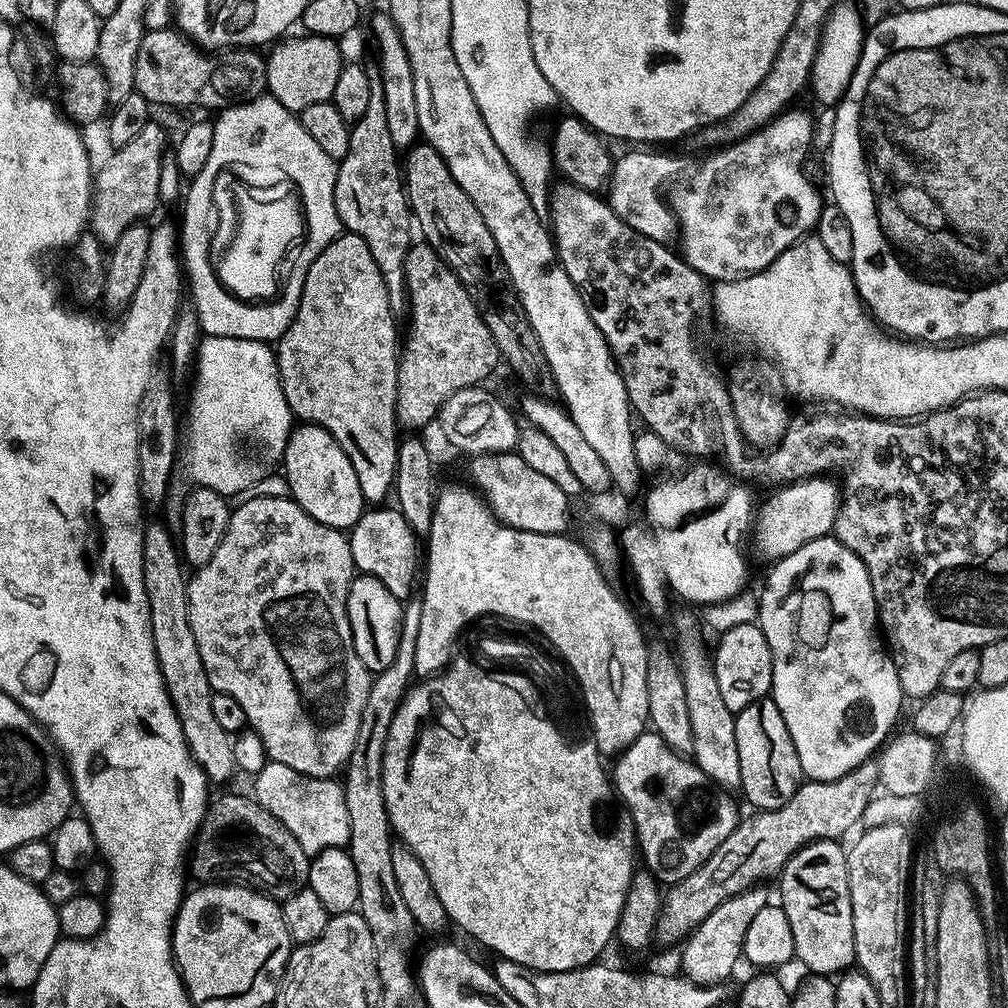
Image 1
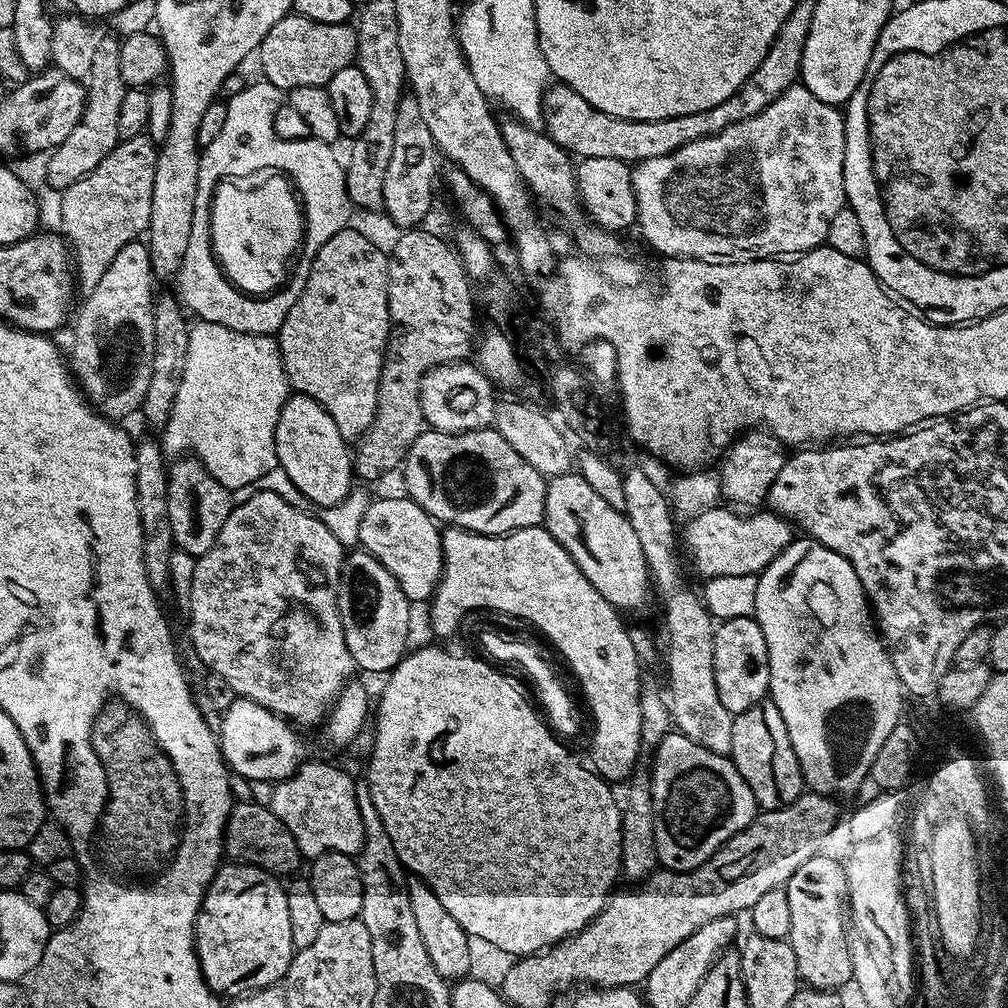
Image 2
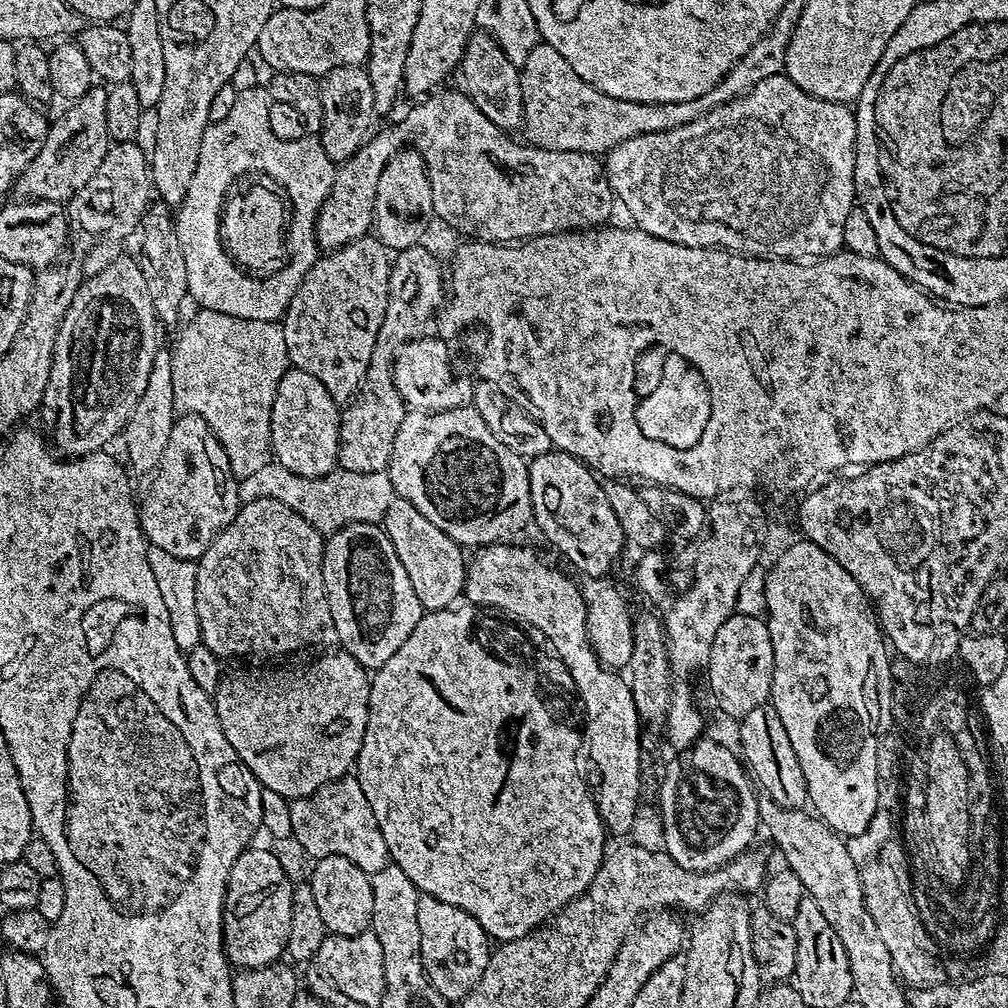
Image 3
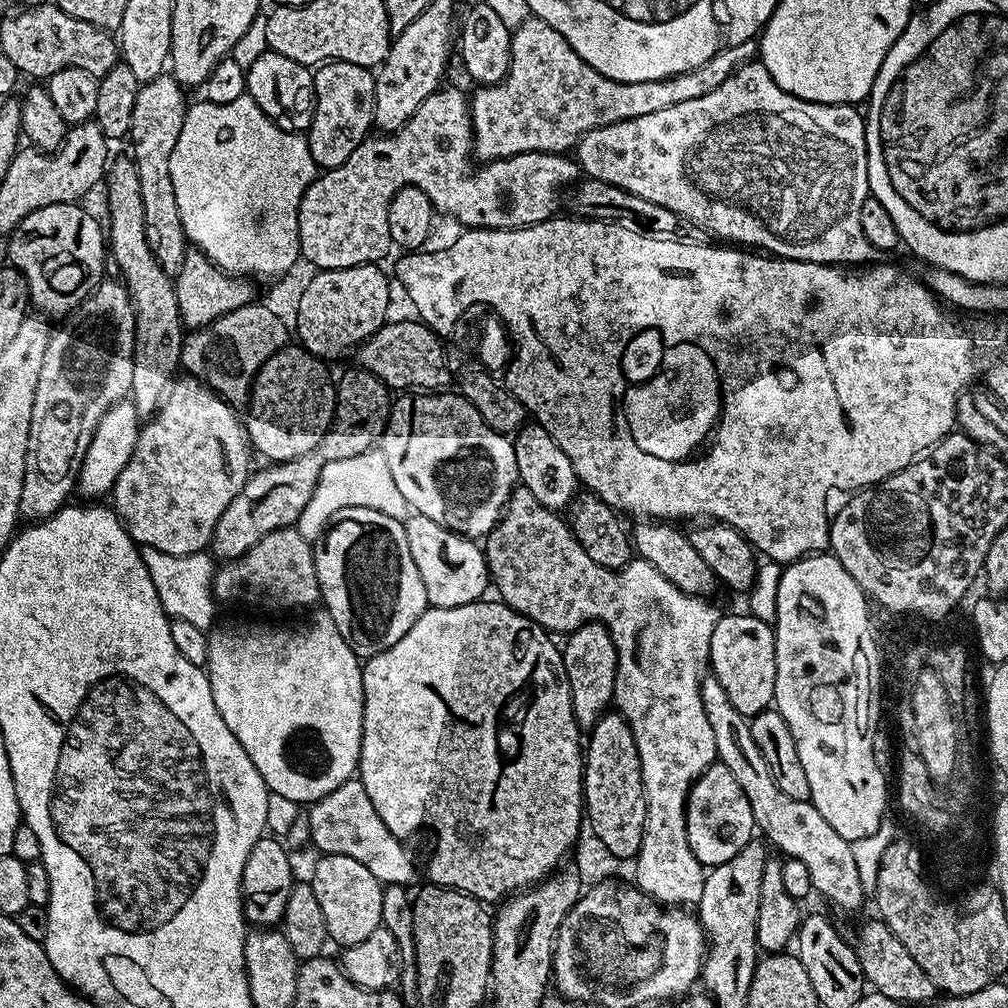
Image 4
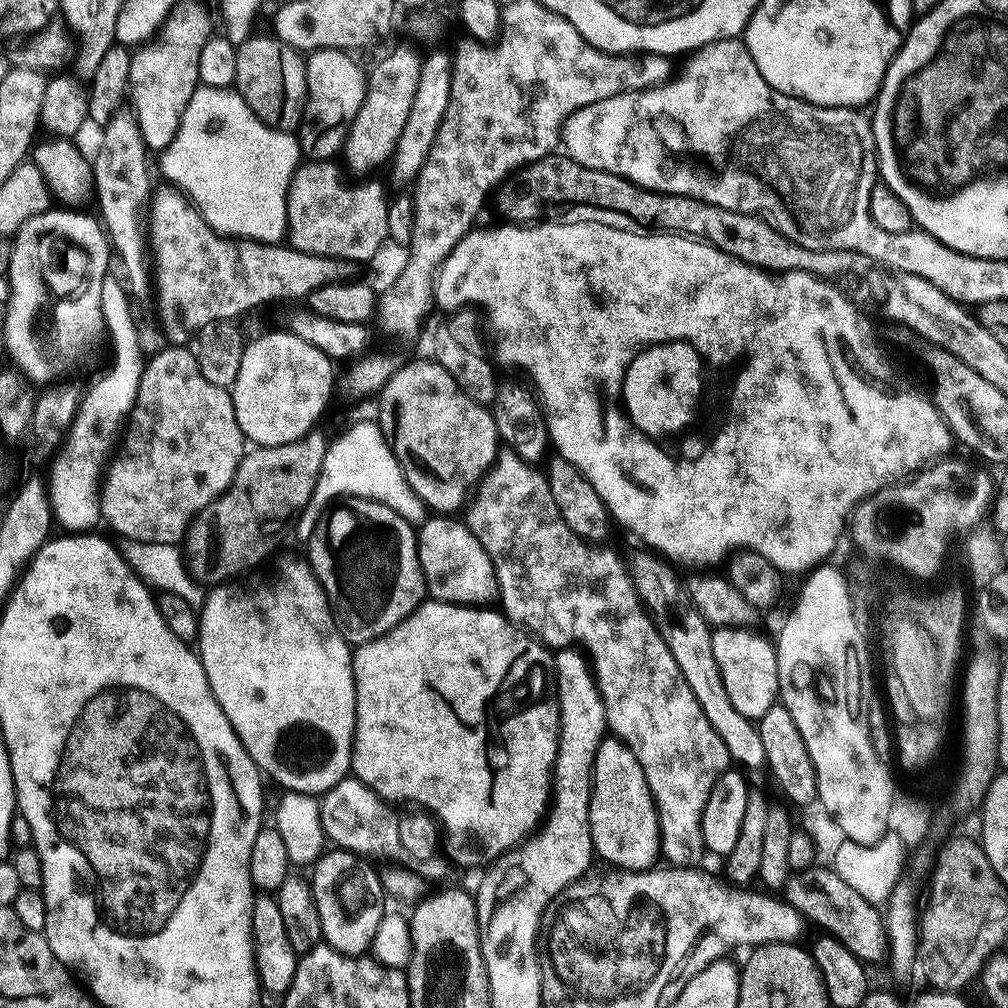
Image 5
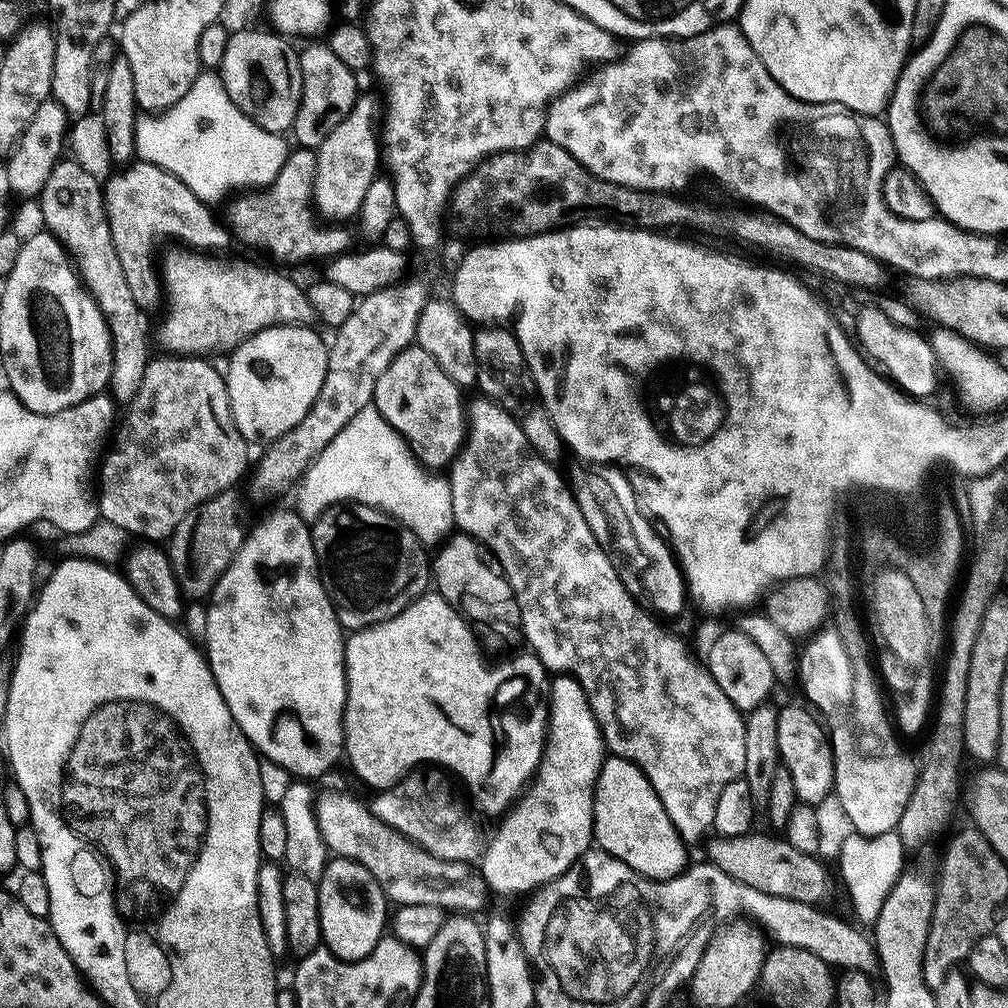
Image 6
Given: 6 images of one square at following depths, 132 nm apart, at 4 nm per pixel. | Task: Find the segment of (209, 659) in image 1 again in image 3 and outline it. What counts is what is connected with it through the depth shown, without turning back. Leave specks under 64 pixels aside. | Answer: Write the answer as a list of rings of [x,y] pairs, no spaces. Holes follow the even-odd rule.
[[[258,498],[240,505],[240,513],[224,527],[210,542],[206,554],[202,554],[196,561],[196,585],[194,594],[198,601],[198,626],[200,627],[200,643],[206,645],[214,654],[221,658],[227,656],[284,656],[287,652],[296,652],[299,648],[308,648],[311,644],[328,644],[336,640],[334,618],[330,614],[328,595],[322,574],[324,561],[325,537],[302,514],[290,510],[286,502],[278,502],[274,498]]]

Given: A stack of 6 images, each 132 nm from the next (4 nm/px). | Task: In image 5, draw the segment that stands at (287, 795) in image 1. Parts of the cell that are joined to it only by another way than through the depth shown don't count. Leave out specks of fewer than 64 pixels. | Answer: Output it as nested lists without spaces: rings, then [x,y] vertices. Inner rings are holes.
[[[345,778],[336,783],[329,792],[323,793],[319,797],[320,806],[320,820],[321,828],[324,831],[325,837],[329,841],[332,840],[337,849],[345,852],[355,852],[357,856],[372,857],[376,856],[388,856],[394,860],[396,856],[403,857],[405,855],[405,848],[402,846],[402,840],[400,840],[399,822],[401,817],[399,813],[395,813],[393,808],[387,801],[381,799],[379,795],[372,788],[366,787],[361,780],[355,778]]]

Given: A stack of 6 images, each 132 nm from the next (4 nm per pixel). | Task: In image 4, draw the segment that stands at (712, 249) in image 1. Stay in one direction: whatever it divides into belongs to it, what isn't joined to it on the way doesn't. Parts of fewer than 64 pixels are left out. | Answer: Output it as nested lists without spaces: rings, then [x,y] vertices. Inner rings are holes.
[[[749,62],[700,98],[690,98],[690,102],[678,102],[678,106],[666,106],[666,110],[654,110],[654,114],[642,114],[638,118],[619,120],[610,126],[590,130],[576,145],[574,156],[585,177],[613,184],[630,194],[638,194],[638,198],[658,202],[658,206],[666,206],[666,210],[674,210],[679,216],[685,216],[713,237],[721,236],[724,239],[721,241],[736,246],[751,246],[786,260],[805,260],[811,264],[833,266],[864,266],[875,261],[878,256],[878,249],[870,243],[866,234],[862,234],[862,202],[870,199],[864,122],[865,117],[859,107],[851,104],[815,104],[798,98],[782,90],[782,86],[770,78],[763,64]]]

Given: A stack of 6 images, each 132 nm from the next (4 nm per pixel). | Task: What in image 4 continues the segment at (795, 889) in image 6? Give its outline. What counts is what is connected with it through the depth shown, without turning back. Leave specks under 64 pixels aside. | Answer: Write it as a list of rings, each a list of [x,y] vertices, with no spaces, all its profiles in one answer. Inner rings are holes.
[[[873,918],[866,921],[860,928],[860,937],[854,940],[854,947],[856,957],[859,958],[864,971],[865,981],[871,987],[873,984],[876,987],[873,989],[879,995],[894,998],[906,1006],[924,1004],[927,1000],[932,1002],[937,999],[936,983],[928,977],[926,970],[922,970],[922,966],[918,966],[918,962],[914,962],[910,950],[906,950],[906,946],[898,942],[898,938],[885,926],[883,920]]]

